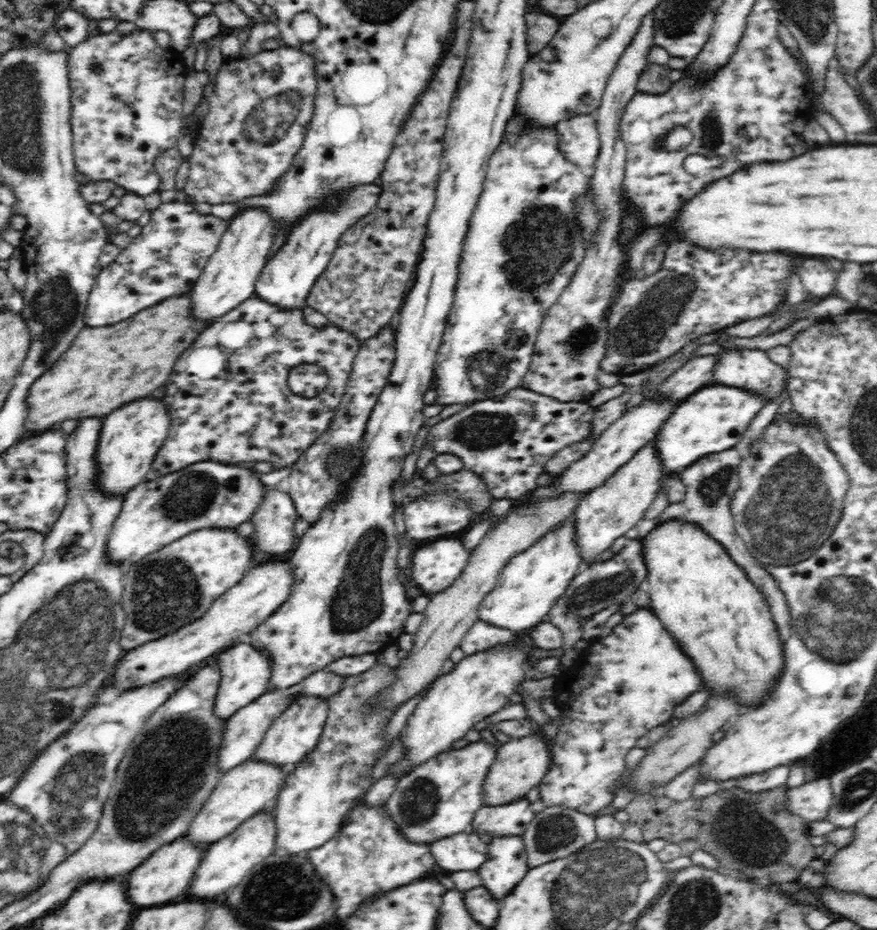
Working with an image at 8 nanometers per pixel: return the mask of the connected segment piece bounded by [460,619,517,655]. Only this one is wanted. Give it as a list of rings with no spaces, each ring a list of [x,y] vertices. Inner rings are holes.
[[[478,620],[464,635],[460,648],[466,655],[493,649],[498,645],[509,645],[517,634],[506,628],[497,628],[484,620]]]

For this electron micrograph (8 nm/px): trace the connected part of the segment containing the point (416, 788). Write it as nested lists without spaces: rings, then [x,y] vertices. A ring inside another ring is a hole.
[[[471,742],[458,750],[448,750],[434,755],[426,763],[416,765],[408,774],[404,775],[394,786],[395,789],[385,802],[386,812],[400,833],[414,843],[430,843],[455,835],[457,832],[470,831],[476,812],[484,805],[484,782],[488,771],[495,762],[496,746],[490,742]]]

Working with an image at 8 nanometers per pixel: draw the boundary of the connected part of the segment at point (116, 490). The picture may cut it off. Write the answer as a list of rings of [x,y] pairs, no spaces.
[[[142,397],[116,408],[116,412],[103,419],[96,450],[96,465],[100,471],[97,482],[109,496],[124,496],[147,475],[156,453],[168,437],[171,424],[168,407],[162,398]]]

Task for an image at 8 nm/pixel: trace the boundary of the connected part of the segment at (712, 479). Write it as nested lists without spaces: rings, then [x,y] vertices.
[[[732,447],[720,451],[718,454],[712,453],[703,456],[702,458],[696,460],[695,463],[692,463],[689,467],[684,468],[683,471],[678,473],[679,480],[685,485],[686,488],[684,500],[678,504],[668,504],[666,510],[664,510],[664,513],[653,521],[655,526],[658,526],[658,524],[664,524],[664,522],[668,522],[668,520],[682,520],[683,522],[690,522],[691,524],[696,524],[697,526],[702,527],[708,535],[712,536],[712,539],[716,539],[717,542],[720,542],[722,547],[728,552],[728,555],[736,561],[736,565],[742,567],[744,571],[746,571],[746,574],[752,581],[752,584],[755,584],[756,588],[759,588],[760,592],[763,593],[784,646],[784,640],[791,637],[791,615],[785,594],[779,589],[779,586],[777,585],[776,580],[773,579],[773,576],[762,565],[760,565],[758,561],[750,556],[743,540],[736,532],[733,522],[731,501],[732,496],[736,493],[736,490],[740,485],[737,467],[740,464],[740,461],[740,452],[735,447]]]

